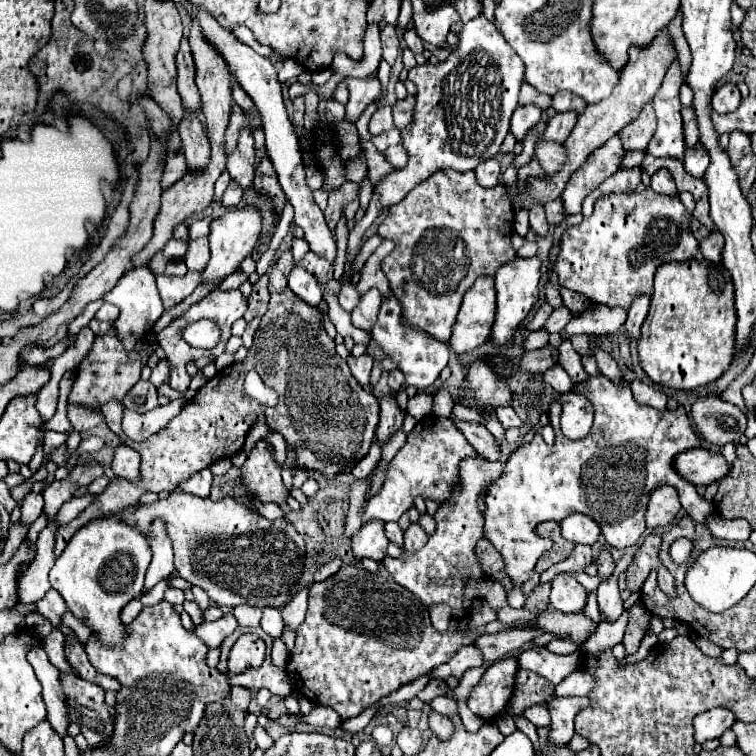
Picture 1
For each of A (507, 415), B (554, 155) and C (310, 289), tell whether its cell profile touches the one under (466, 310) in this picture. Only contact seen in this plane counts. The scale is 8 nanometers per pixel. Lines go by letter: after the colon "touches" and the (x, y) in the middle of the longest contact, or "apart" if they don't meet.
A: apart
B: apart
C: apart

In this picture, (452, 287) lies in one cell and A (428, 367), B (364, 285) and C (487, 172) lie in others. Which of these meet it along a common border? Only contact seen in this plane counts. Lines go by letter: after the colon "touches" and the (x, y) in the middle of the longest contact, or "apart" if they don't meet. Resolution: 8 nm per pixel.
A: touches (411, 326)
B: touches (382, 261)
C: touches (480, 185)

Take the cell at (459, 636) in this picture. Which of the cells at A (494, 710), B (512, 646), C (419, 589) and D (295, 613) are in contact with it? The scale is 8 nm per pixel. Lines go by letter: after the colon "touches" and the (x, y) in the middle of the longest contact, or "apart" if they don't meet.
A: apart
B: touches (490, 633)
C: touches (404, 587)
D: touches (306, 609)

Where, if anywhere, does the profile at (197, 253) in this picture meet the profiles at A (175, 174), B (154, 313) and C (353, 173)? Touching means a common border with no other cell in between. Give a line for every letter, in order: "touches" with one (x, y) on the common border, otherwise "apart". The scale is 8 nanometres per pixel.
A: apart
B: apart
C: apart

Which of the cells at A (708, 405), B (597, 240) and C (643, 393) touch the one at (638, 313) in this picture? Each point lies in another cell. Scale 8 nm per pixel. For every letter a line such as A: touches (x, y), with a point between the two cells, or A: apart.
A: apart
B: touches (636, 296)
C: apart

